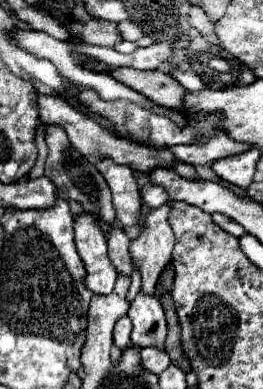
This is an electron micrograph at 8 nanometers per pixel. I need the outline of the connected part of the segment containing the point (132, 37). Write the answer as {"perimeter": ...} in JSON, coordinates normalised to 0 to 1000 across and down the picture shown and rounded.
{"perimeter":[[[456,57],[449,62],[449,77],[464,87],[471,103],[494,103],[494,108],[525,108],[532,98],[548,98],[548,82],[540,82],[540,62],[517,62],[517,57]]]}

